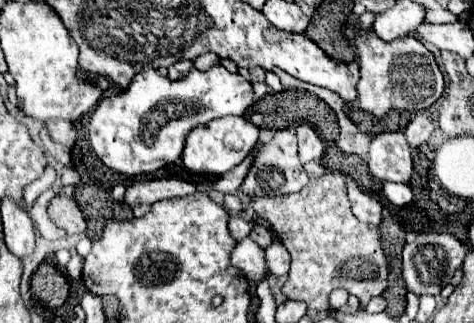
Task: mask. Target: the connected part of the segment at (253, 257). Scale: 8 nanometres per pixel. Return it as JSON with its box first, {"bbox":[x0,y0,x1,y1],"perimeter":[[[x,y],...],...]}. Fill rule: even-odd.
{"bbox":[231,237,267,283],"perimeter":[[[249,237],[239,241],[235,245],[235,249],[231,251],[231,265],[241,269],[241,273],[253,283],[257,283],[261,277],[267,275],[263,249],[259,245],[255,245]]]}

